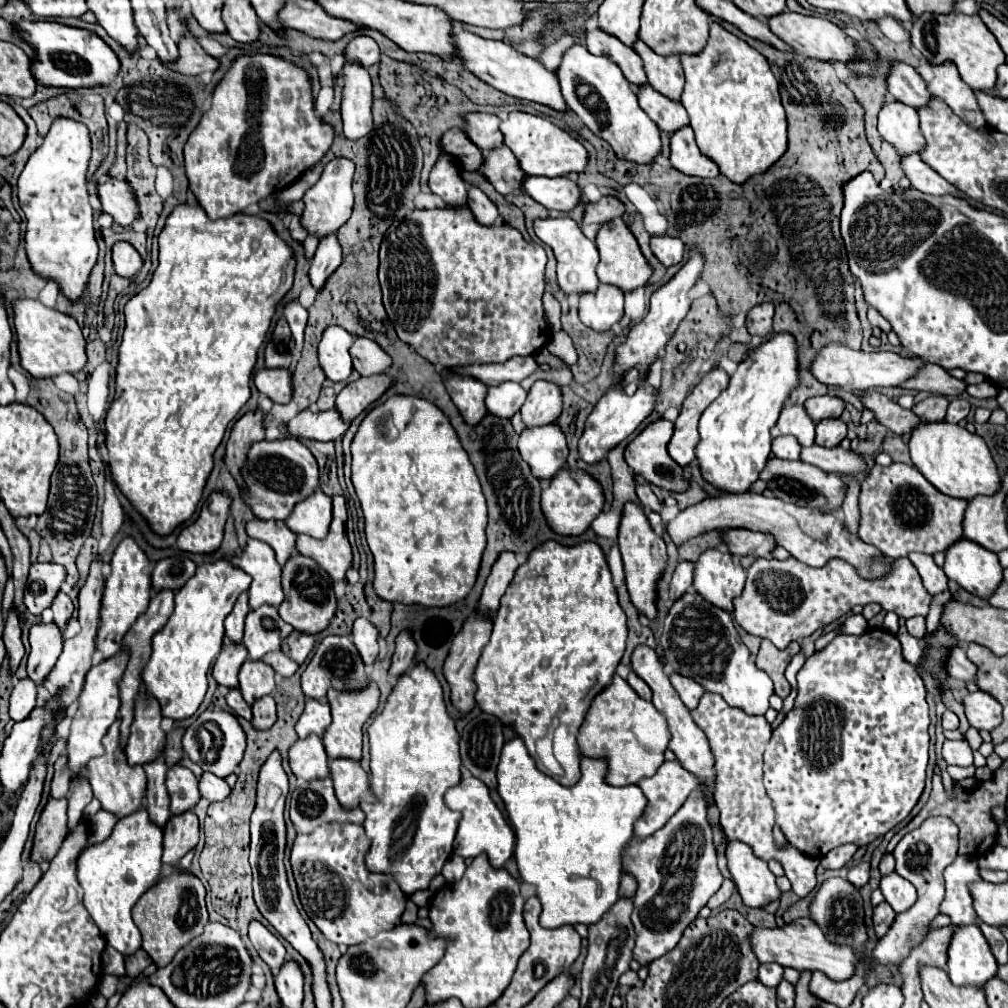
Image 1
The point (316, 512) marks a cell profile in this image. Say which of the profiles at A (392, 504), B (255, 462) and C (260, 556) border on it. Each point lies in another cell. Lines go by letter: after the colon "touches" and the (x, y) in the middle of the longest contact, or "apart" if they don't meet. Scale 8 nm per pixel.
A: apart
B: touches (299, 502)
C: apart

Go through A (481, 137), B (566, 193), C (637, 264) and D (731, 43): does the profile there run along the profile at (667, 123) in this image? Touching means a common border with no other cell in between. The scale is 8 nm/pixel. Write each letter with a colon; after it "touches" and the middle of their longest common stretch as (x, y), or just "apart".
A: apart
B: apart
C: apart
D: touches (685, 110)

